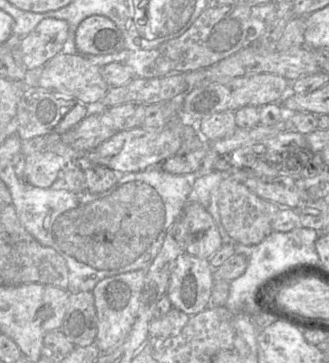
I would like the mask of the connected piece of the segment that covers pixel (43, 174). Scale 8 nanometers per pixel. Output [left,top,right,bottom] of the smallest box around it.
[23,151,68,188]

